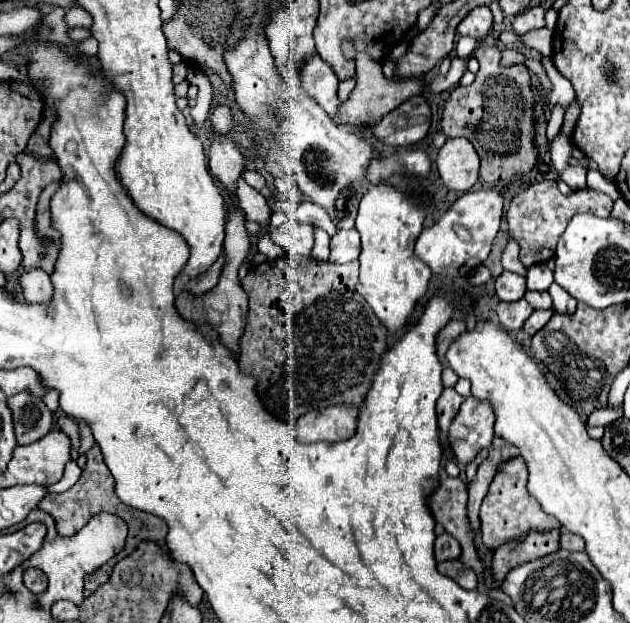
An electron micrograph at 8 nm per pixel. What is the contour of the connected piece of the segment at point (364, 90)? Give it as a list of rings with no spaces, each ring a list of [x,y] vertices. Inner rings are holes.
[[[360,53],[356,57],[356,73],[358,73],[356,87],[352,89],[346,103],[340,105],[334,121],[342,123],[342,125],[350,125],[354,133],[364,133],[364,137],[370,139],[370,131],[366,131],[366,129],[374,127],[386,113],[396,109],[400,103],[414,97],[420,91],[422,81],[388,81],[382,75],[382,65],[374,63],[366,53]]]

